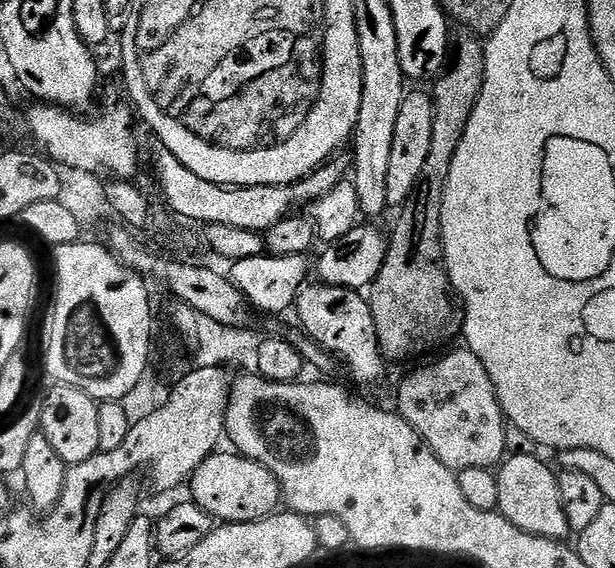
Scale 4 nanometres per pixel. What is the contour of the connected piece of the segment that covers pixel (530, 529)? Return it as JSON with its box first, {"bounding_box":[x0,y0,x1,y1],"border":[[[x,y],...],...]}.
{"bounding_box":[496,456,570,541],"border":[[[512,456],[496,469],[499,482],[497,511],[507,518],[507,522],[527,534],[564,541],[570,531],[559,502],[557,472],[549,469],[537,456]]]}

